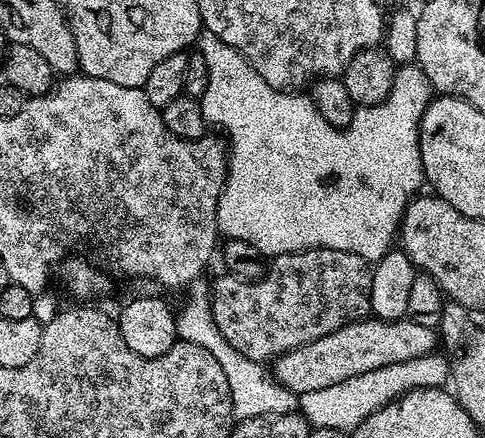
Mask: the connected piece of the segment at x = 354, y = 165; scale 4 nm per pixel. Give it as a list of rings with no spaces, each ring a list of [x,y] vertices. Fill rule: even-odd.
[[[203,31],[199,35],[196,48],[197,51],[204,54],[204,62],[208,62],[208,90],[204,90],[204,94],[200,98],[202,117],[206,120],[207,125],[219,124],[220,127],[226,128],[227,137],[225,136],[225,139],[228,141],[226,181],[218,199],[218,230],[223,237],[252,242],[252,246],[256,246],[256,250],[260,250],[262,255],[267,258],[298,252],[301,248],[330,248],[330,236],[334,236],[334,232],[338,232],[338,236],[350,236],[350,220],[358,220],[358,216],[362,216],[362,220],[374,220],[374,216],[366,216],[366,204],[378,204],[378,216],[402,216],[407,204],[419,195],[421,188],[418,187],[423,187],[424,177],[418,127],[424,110],[430,105],[432,89],[428,78],[422,73],[422,69],[418,67],[417,63],[410,62],[403,68],[401,65],[395,71],[392,90],[388,94],[388,98],[384,98],[382,104],[373,104],[367,108],[355,107],[350,125],[346,128],[334,128],[318,113],[316,106],[310,101],[309,95],[295,94],[290,90],[268,86],[268,82],[264,82],[264,78],[260,78],[260,74],[256,74],[256,70],[252,70],[252,66],[237,50],[228,46],[228,42],[220,42],[220,38],[216,38],[211,32]],[[330,216],[334,216],[334,220],[338,220],[338,228],[330,228],[330,236],[326,236],[326,224],[330,224]]]

